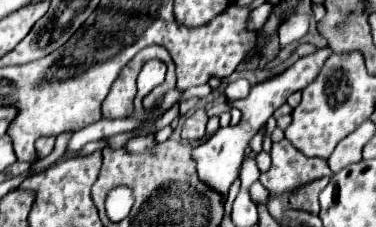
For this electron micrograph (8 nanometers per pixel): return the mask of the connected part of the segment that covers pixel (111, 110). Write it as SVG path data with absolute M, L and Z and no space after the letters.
M144 48L140 54L136 54L130 64L120 72L118 80L112 84L112 90L110 94L106 96L104 104L102 104L102 117L103 118L124 118L128 116L132 110L134 110L134 96L136 96L136 78L144 66L144 62L148 60L162 60L166 64L166 82L158 88L154 88L154 92L150 92L142 102L144 102L144 108L152 108L154 102L158 98L162 98L164 90L166 88L174 88L176 84L176 66L168 54L168 50L164 48Z

